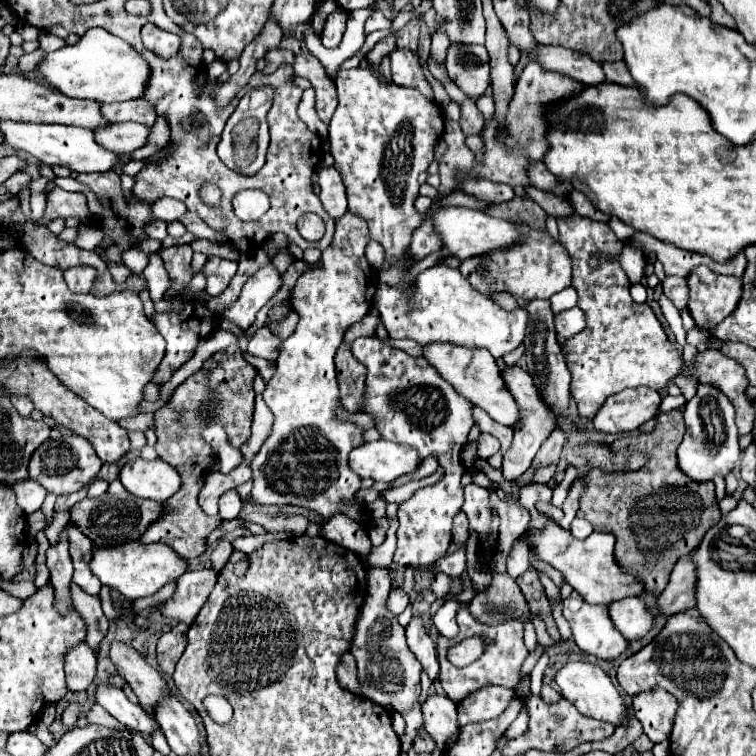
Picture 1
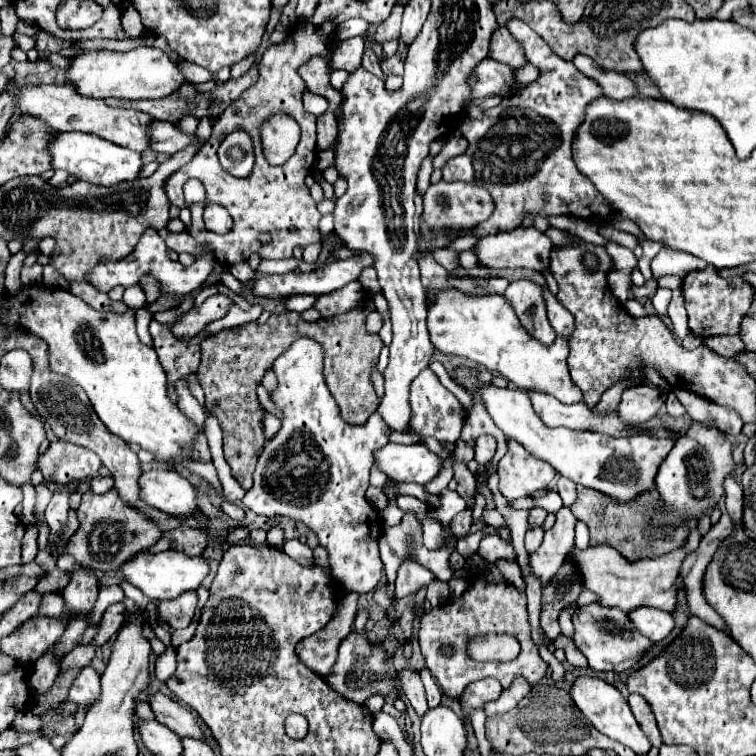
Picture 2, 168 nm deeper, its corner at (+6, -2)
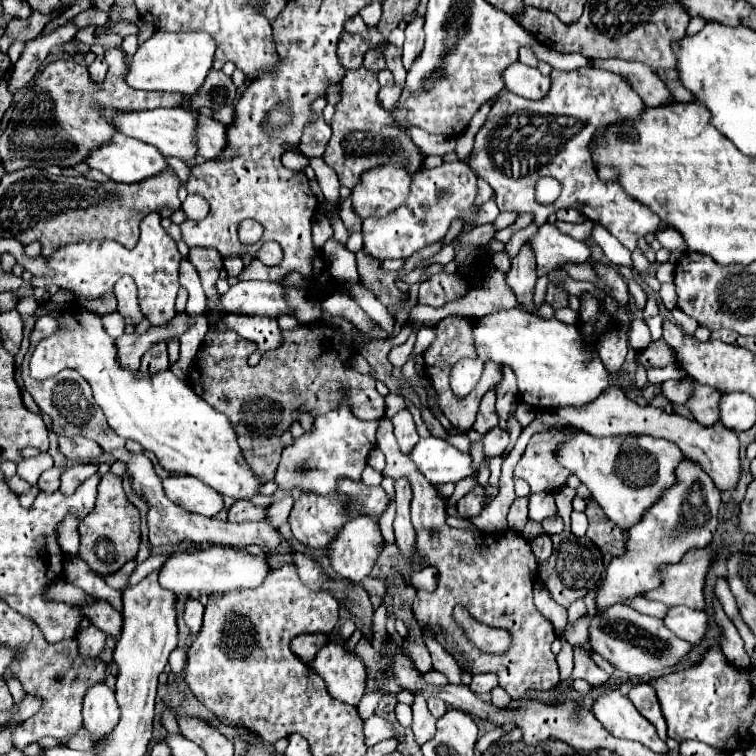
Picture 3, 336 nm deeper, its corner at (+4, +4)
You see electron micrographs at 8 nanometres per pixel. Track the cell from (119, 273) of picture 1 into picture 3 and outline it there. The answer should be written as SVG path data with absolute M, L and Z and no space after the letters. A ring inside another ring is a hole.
M123 275L115 285L115 297L117 299L117 311L123 317L131 317L133 325L137 327L143 319L137 303L137 287L129 275Z

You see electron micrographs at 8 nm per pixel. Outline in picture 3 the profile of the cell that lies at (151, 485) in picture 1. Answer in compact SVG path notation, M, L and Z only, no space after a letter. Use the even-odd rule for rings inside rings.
M171 475L163 479L163 489L173 503L203 517L217 517L225 507L223 495L189 475Z

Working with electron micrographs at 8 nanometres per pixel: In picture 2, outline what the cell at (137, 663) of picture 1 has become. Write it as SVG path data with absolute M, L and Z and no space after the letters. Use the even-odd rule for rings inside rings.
M155 693L149 697L147 701L155 713L155 719L163 725L167 725L171 731L175 731L177 735L191 735L203 741L203 733L193 717L193 713L189 709L185 709L183 705L179 705L177 701L169 699L167 695Z

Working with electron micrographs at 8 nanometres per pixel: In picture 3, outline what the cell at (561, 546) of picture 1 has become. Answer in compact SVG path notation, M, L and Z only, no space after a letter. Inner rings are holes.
M691 549L691 551L687 551L679 563L667 565L661 569L663 571L663 585L655 591L649 591L645 597L653 599L653 601L661 601L667 607L687 605L691 609L705 609L705 593L703 593L705 577L707 577L707 571L709 571L715 555L717 555L715 549Z

